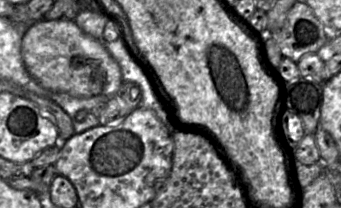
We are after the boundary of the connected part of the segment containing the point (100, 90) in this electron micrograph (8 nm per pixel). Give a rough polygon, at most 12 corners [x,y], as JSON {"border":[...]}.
{"border":[[73,20],[27,29],[21,55],[46,89],[112,97],[123,81],[104,43]]}

